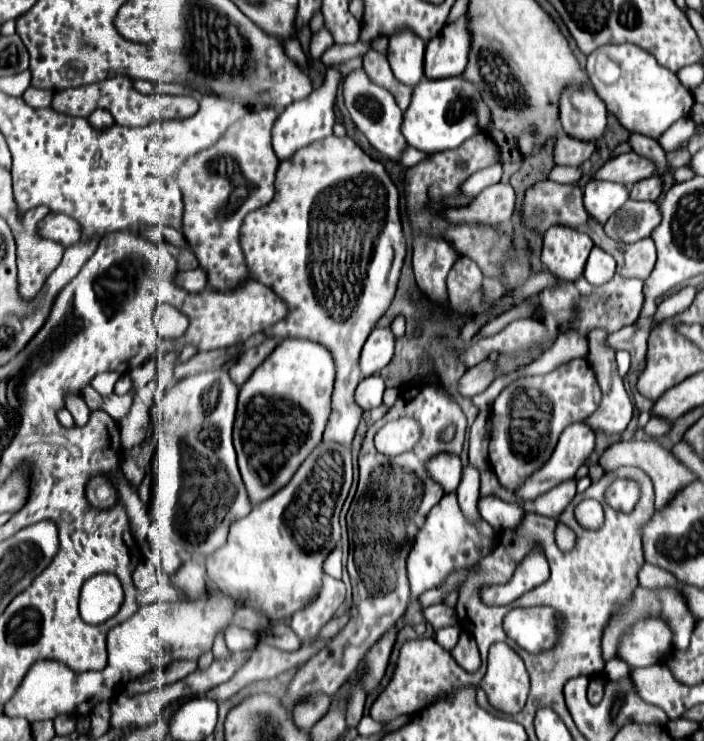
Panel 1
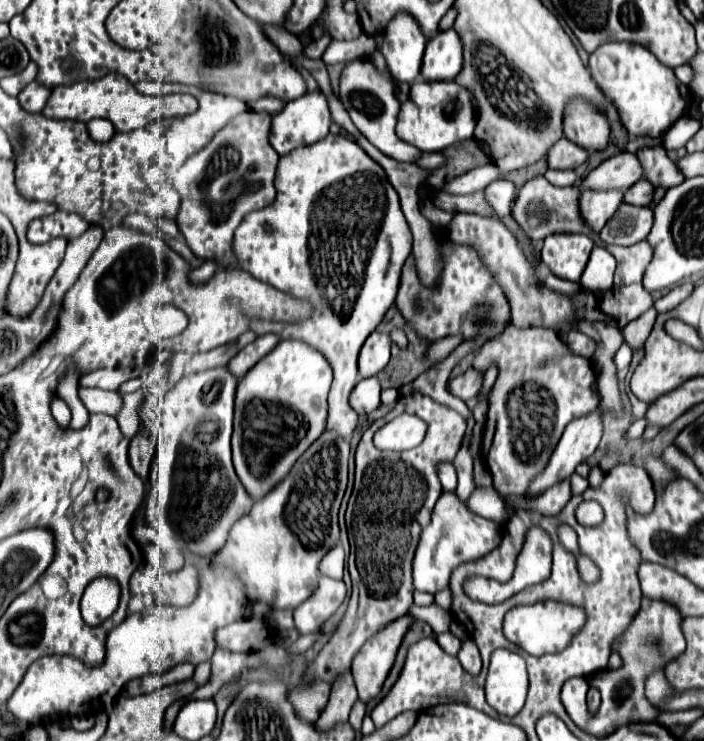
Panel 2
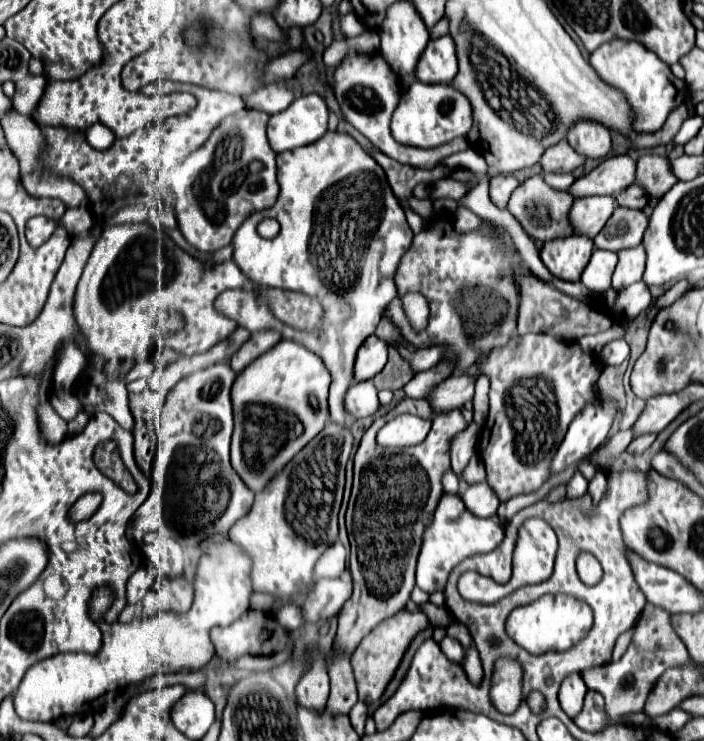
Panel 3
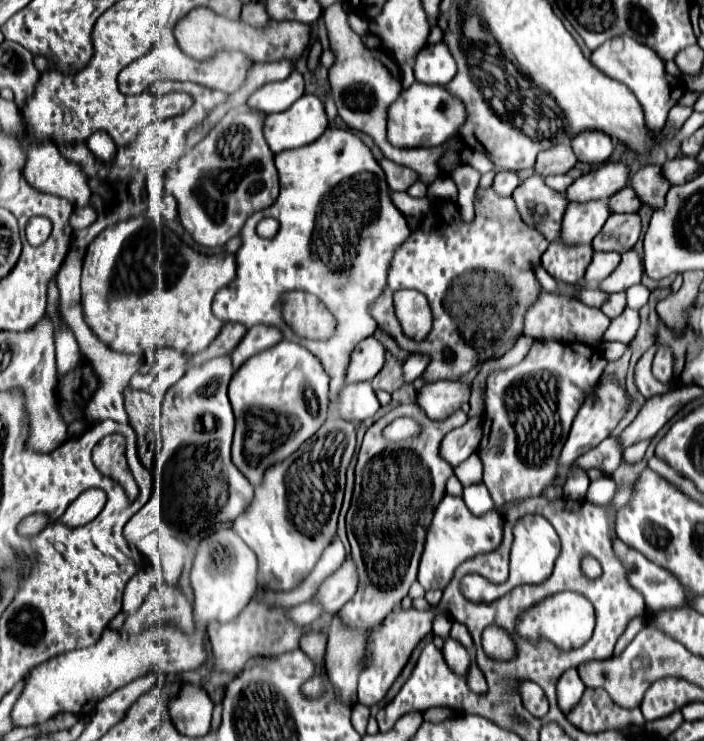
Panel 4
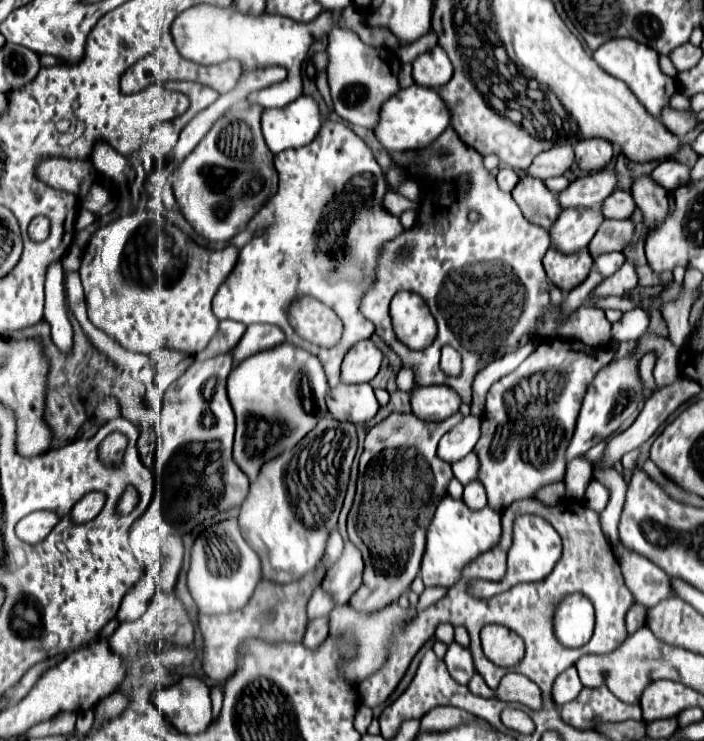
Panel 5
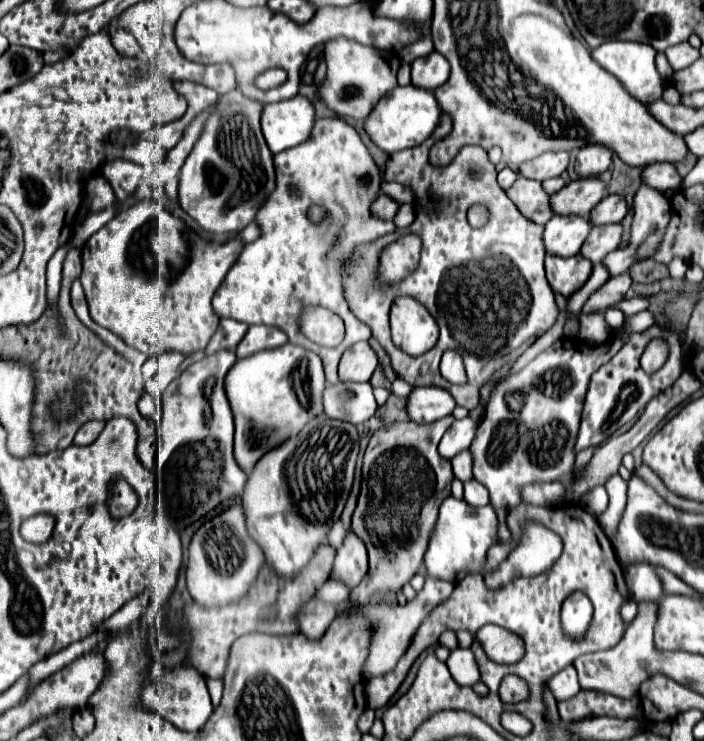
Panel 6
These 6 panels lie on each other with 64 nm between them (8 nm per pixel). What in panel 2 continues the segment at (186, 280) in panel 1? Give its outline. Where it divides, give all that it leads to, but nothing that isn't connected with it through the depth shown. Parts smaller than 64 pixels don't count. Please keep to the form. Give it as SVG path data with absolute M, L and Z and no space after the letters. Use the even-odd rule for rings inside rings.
M208 260L208 262L204 262L200 268L196 268L196 270L192 272L192 280L194 280L194 282L210 280L210 276L216 272L216 266L218 266L218 264L216 264L214 260L212 260L212 262L210 262L210 260Z

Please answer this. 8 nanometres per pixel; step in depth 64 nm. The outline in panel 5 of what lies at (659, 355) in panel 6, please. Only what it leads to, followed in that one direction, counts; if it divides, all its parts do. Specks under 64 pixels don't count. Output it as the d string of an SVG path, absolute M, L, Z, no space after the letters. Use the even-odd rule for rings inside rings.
M651 351L646 353L639 362L639 372L642 374L642 380L644 380L644 384L646 384L648 394L652 394L652 392L656 392L656 390L658 390L658 388L656 388L656 384L654 384L653 377L653 367L655 366L656 360L656 353Z

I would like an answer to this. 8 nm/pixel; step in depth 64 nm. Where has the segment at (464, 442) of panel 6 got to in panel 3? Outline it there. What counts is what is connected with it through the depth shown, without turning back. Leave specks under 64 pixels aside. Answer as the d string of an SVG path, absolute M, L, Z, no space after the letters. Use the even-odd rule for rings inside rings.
M470 422L462 432L452 436L450 440L450 460L452 460L452 470L460 476L468 460L476 454L480 440L480 426L476 422Z

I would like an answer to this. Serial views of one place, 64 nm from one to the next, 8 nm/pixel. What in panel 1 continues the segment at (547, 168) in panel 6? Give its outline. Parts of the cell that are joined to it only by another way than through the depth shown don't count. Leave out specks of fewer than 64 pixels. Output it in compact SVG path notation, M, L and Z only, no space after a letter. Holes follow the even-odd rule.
M566 134L558 138L558 144L554 146L554 164L558 166L580 166L584 160L588 160L594 152L592 142L578 142Z

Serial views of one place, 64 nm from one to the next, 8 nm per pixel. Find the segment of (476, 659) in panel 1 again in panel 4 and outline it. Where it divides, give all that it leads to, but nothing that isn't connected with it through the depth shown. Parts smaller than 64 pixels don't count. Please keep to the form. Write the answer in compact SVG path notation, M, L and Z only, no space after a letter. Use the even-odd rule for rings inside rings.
M476 664L470 666L470 672L468 672L468 688L476 694L486 694L488 692L488 686L486 686L486 680L484 680L484 674L480 672L480 668Z

